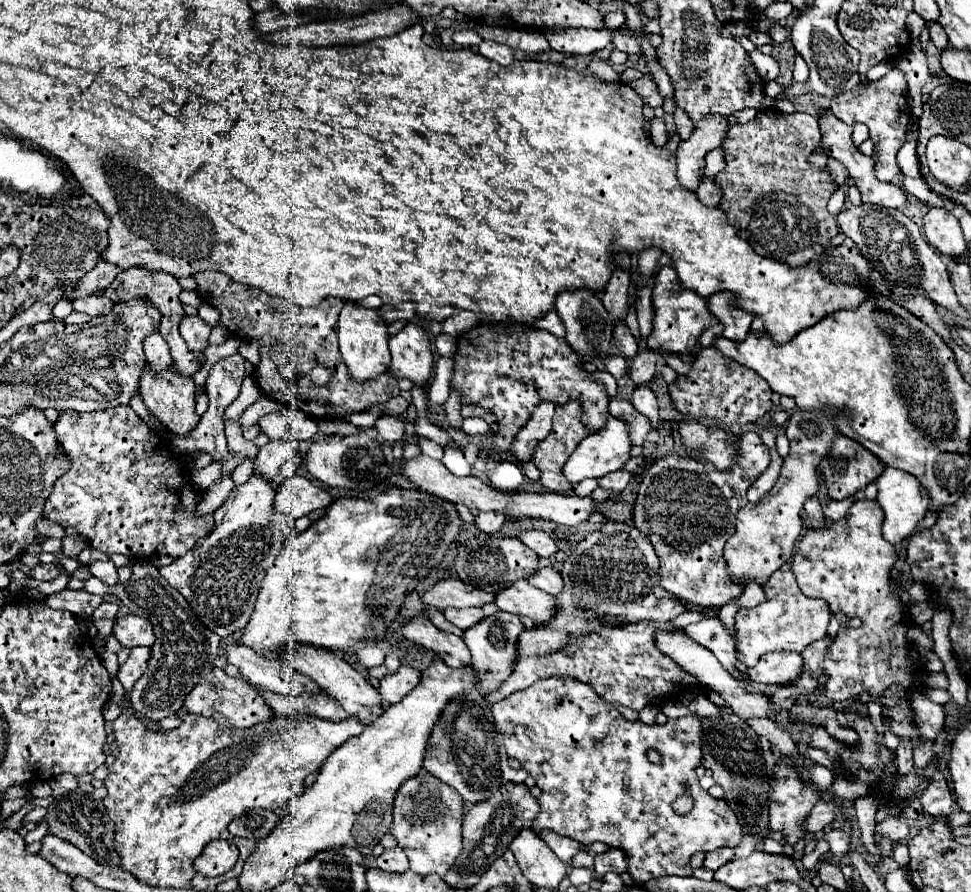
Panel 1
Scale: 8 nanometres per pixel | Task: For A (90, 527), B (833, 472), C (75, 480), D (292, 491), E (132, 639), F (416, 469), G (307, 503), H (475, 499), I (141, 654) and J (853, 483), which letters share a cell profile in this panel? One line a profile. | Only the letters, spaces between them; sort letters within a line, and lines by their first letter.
A C
B J
D G
E
F H
I

